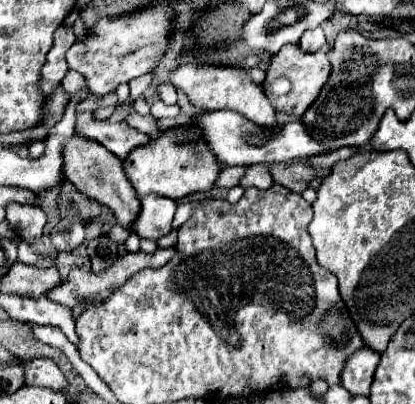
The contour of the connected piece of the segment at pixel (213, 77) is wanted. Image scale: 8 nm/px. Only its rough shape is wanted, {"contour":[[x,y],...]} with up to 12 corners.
{"contour":[[187,64],[169,82],[201,110],[277,126],[259,84],[239,68]]}

